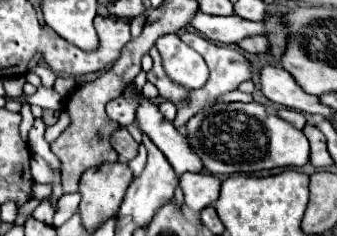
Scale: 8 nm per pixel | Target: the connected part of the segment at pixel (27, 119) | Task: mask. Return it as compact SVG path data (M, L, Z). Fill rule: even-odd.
M24 103L24 105L22 105L20 115L22 115L20 133L22 133L22 137L26 139L26 137L28 137L28 129L30 129L30 127L32 127L32 123L34 123L34 115L32 115L32 111L30 111L30 105L28 105L28 103Z

